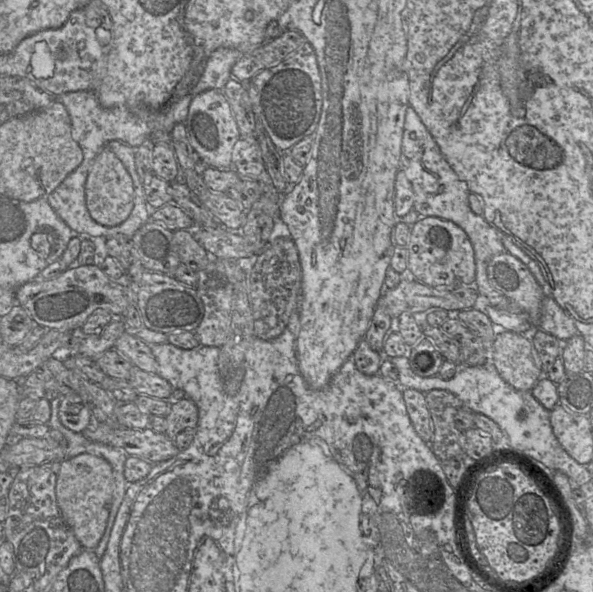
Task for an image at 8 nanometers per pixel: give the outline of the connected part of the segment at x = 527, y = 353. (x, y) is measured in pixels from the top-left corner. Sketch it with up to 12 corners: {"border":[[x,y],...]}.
{"border":[[498,330],[502,379],[531,391],[542,372],[527,334]]}

